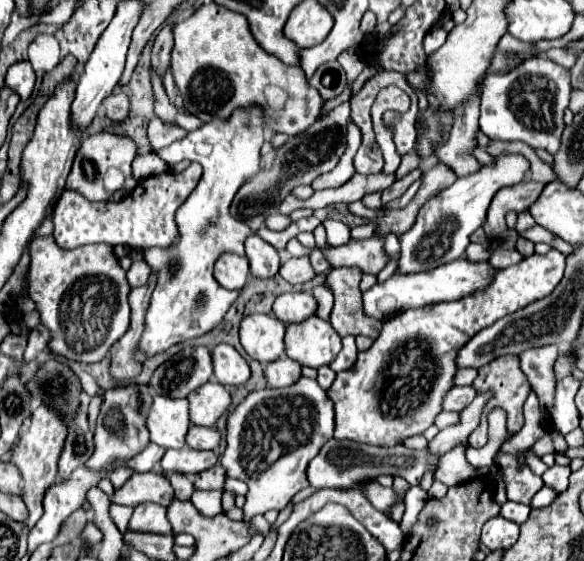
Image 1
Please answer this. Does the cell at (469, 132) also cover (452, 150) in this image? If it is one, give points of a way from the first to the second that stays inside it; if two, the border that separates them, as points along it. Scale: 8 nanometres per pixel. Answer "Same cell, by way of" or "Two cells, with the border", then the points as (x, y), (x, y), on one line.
Same cell, by way of (461, 141)

